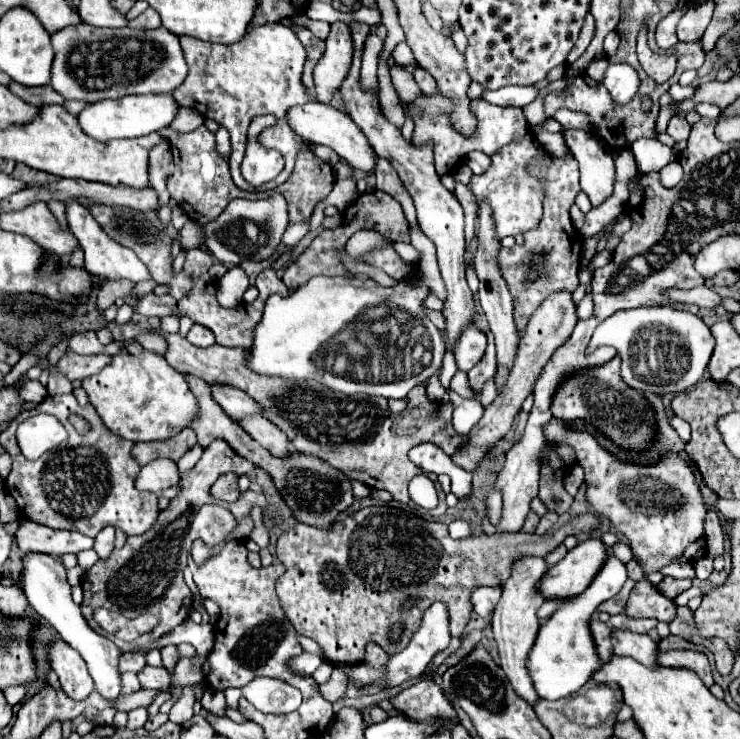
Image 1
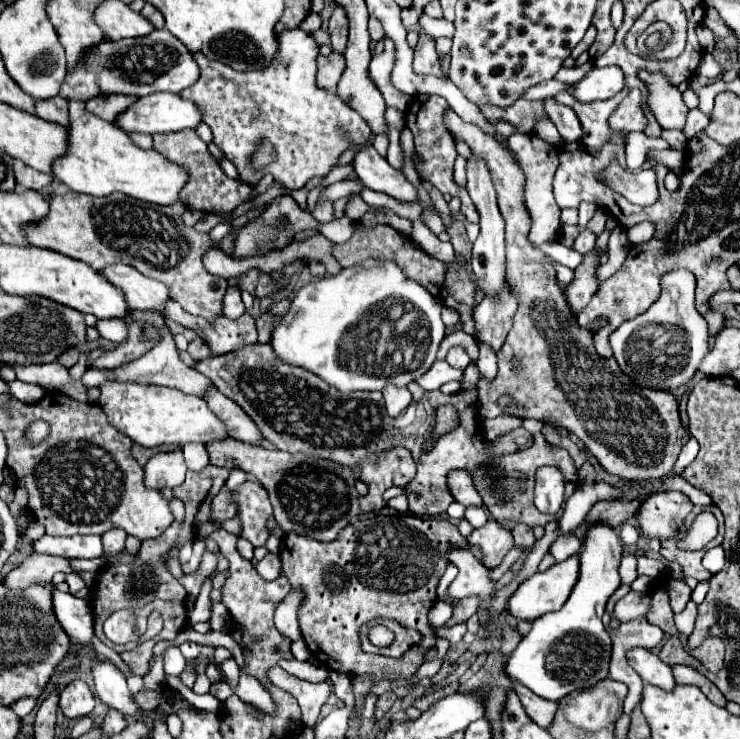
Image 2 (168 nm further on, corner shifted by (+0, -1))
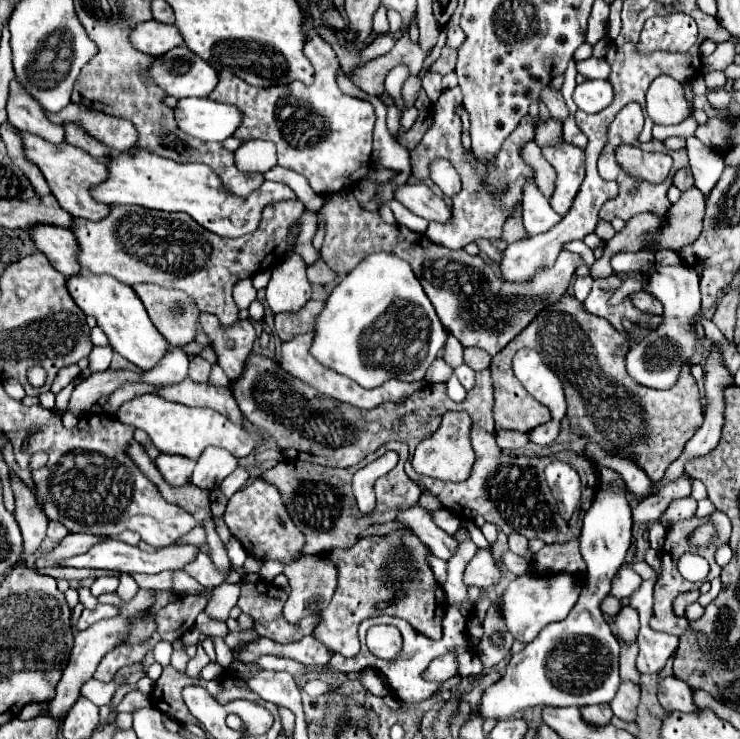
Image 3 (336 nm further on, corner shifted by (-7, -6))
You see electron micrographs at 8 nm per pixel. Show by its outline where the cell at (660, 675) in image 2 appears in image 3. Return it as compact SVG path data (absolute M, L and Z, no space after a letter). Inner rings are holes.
M667 676L659 682L657 698L665 710L679 710L679 712L697 710L691 698L691 688L675 676Z

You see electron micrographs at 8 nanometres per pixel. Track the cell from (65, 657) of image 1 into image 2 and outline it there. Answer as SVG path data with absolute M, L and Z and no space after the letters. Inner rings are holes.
M74 681L70 683L62 693L60 693L60 709L66 719L82 719L88 717L94 709L94 695L88 689L84 681Z

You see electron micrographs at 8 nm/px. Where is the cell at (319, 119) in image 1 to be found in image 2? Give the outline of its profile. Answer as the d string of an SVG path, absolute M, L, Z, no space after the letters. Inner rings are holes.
M364 147L352 163L360 181L366 187L386 193L398 201L418 201L416 187L402 175L402 171L394 169L384 157L380 157L374 147Z

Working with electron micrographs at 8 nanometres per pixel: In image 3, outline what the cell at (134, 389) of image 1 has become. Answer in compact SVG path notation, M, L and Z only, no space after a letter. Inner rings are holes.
M155 392L141 394L141 396L135 396L133 400L125 402L117 410L117 420L123 424L129 424L133 428L145 430L149 434L151 442L163 454L179 454L179 456L187 456L193 460L197 460L207 446L225 448L235 458L241 458L241 456L247 456L261 442L261 434L253 434L247 428L235 426L229 418L225 418L223 414L219 414L211 408L189 408L179 402L169 402Z

